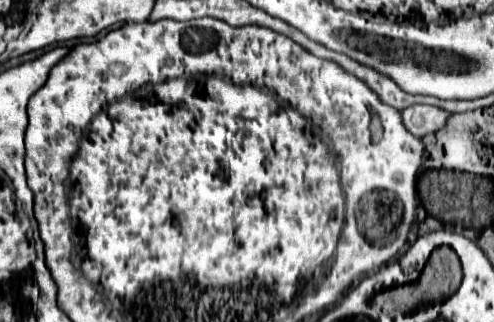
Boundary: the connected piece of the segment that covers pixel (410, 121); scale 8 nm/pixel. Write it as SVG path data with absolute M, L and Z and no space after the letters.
M412 105L402 111L402 123L416 137L424 137L428 133L436 133L444 127L448 113L430 105Z

